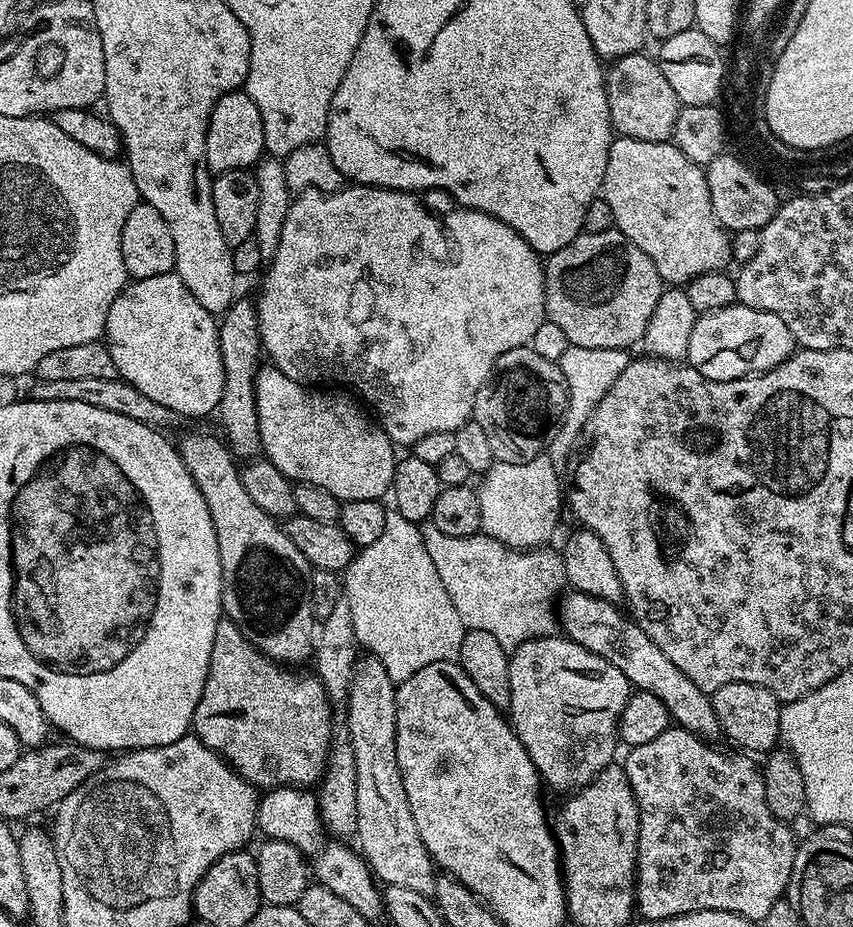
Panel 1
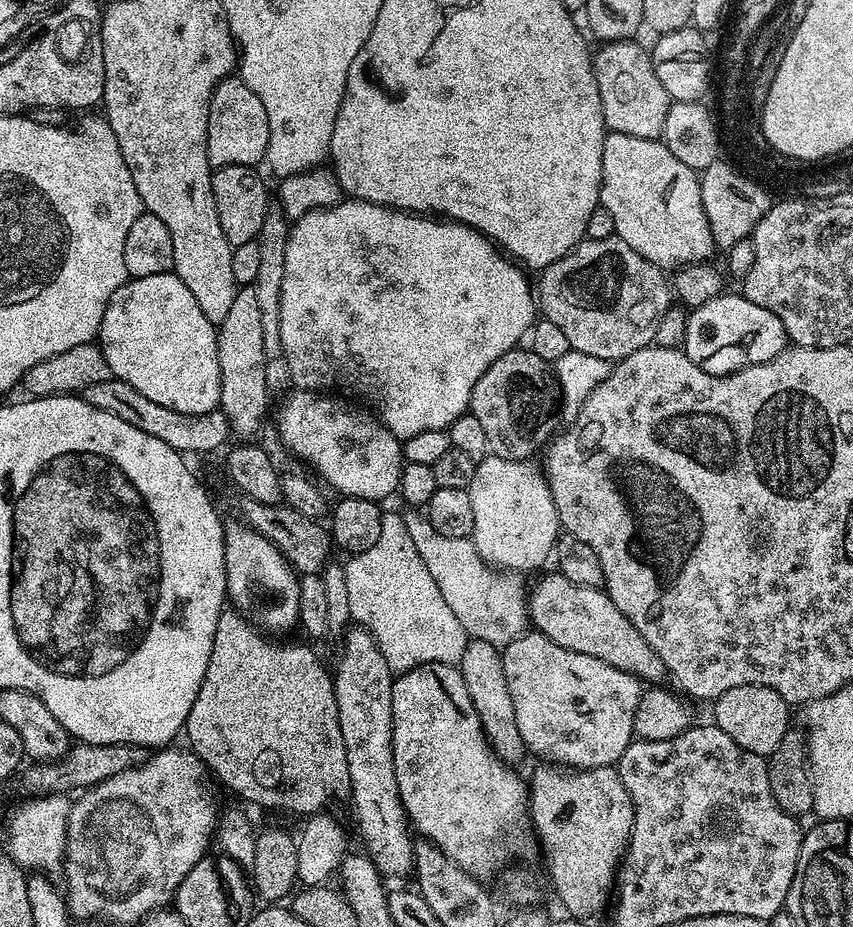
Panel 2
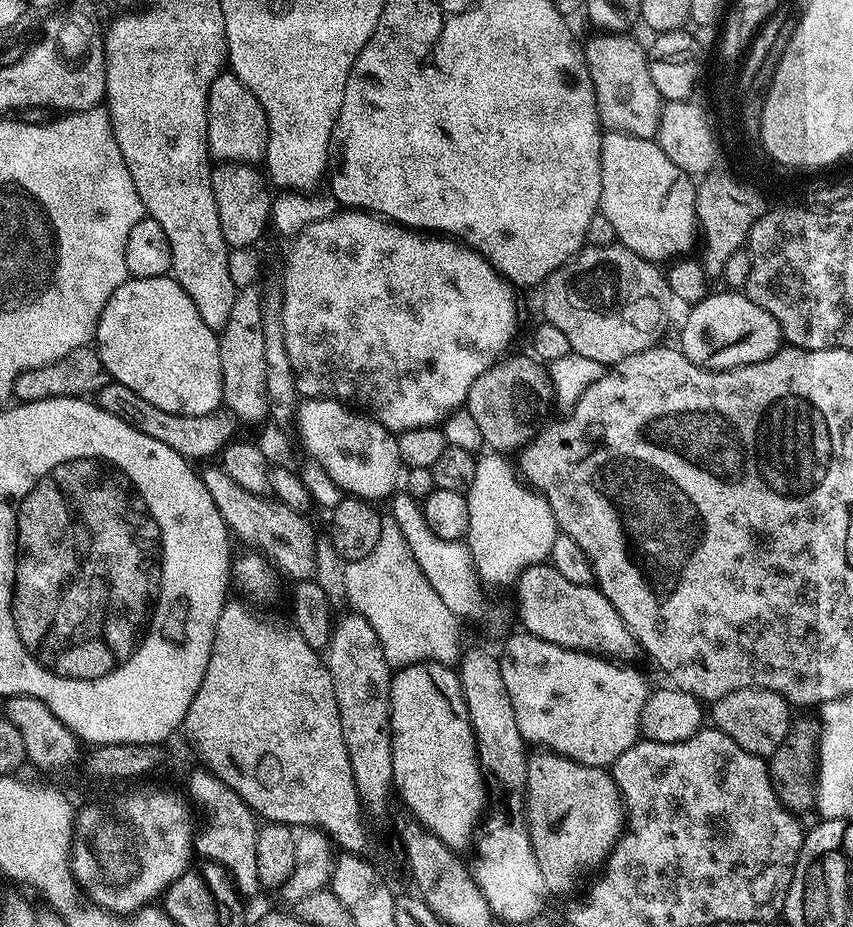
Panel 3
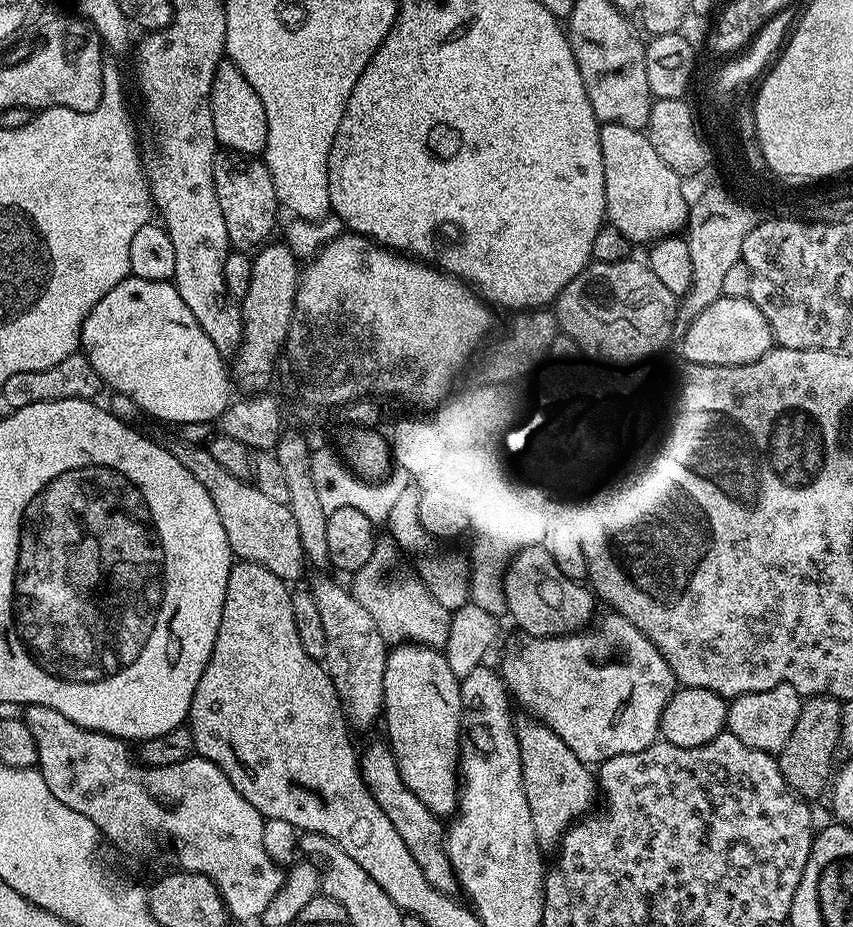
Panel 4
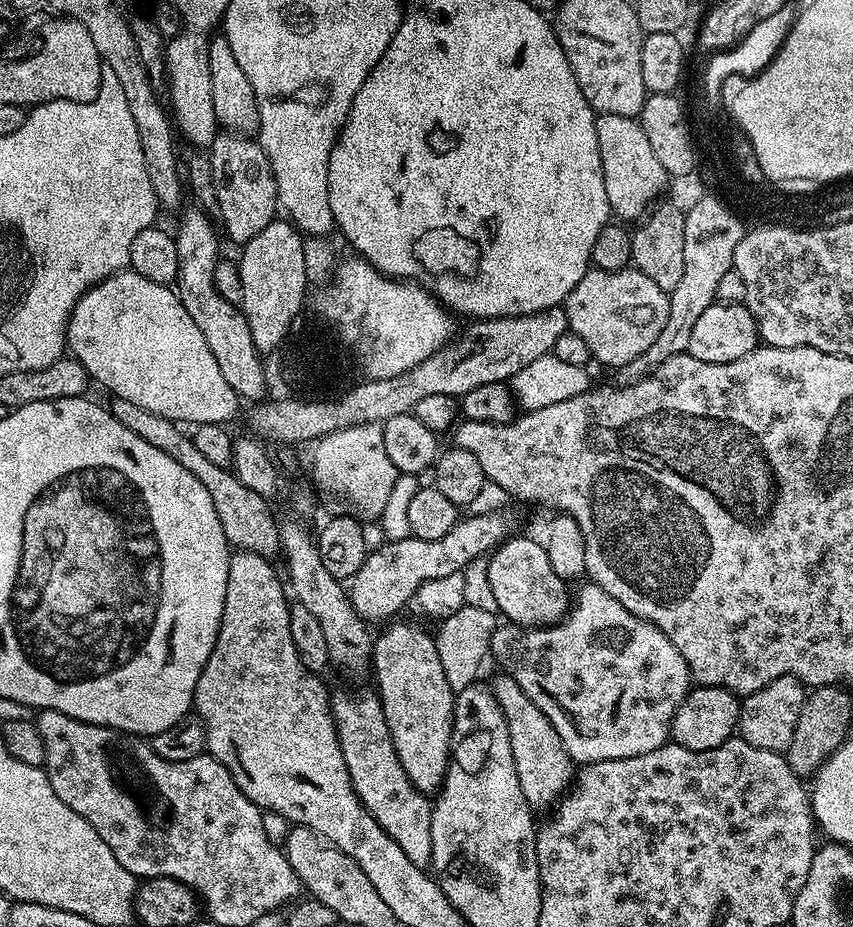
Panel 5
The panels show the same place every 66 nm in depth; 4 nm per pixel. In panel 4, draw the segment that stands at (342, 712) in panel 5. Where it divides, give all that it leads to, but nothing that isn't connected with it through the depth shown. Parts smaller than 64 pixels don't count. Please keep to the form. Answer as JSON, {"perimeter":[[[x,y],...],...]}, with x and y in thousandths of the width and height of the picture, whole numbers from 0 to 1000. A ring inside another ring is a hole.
{"perimeter":[[[450,800],[431,803],[424,807],[420,819],[431,858],[438,861],[438,865],[443,865],[451,885],[456,885],[462,895],[467,895],[471,908],[476,908],[476,917],[481,917],[485,930],[490,930],[490,939],[495,939],[495,943],[499,945],[499,951],[504,951],[504,956],[513,962],[533,963],[537,958],[535,940],[528,934],[528,926],[521,916],[522,890],[517,881],[510,880],[498,867],[490,865],[476,844],[471,844],[458,806]]]}

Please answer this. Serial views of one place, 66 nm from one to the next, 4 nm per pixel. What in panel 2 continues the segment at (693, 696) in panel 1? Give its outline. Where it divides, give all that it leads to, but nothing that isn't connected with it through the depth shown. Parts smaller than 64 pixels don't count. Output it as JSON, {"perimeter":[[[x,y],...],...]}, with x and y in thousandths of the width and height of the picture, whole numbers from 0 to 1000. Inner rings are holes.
{"perimeter":[[[647,615],[625,634],[623,631],[619,644],[623,676],[645,688],[645,693],[678,706],[692,706],[692,710],[701,710],[725,723],[736,725],[751,736],[774,736],[777,735],[774,732],[780,732],[776,710],[771,710],[762,693],[757,693],[757,688],[743,680],[739,667],[734,667],[734,662],[720,654],[707,633],[674,630],[668,628],[668,624],[658,621],[655,616]]]}

